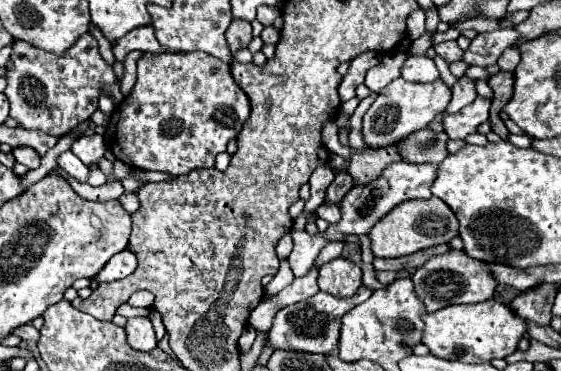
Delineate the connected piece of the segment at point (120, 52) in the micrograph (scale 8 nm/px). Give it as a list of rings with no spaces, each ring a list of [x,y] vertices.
[[[146,25],[144,29],[132,29],[132,33],[126,33],[120,41],[116,41],[116,45],[112,45],[112,53],[114,53],[116,61],[120,61],[120,63],[134,49],[150,51],[150,53],[162,53],[164,51],[164,47],[158,45],[158,41],[154,37],[152,25]]]

